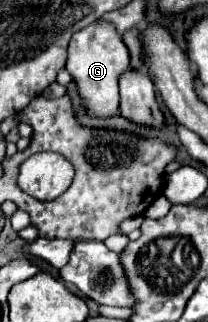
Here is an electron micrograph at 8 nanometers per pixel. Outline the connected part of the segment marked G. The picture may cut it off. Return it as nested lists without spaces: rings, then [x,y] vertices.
[[[94,22],[92,26],[86,26],[86,30],[80,30],[72,36],[72,42],[68,46],[68,60],[66,70],[72,76],[78,94],[82,98],[82,108],[88,116],[116,116],[118,114],[118,80],[128,70],[128,48],[120,42],[120,34],[112,24],[106,22]]]

